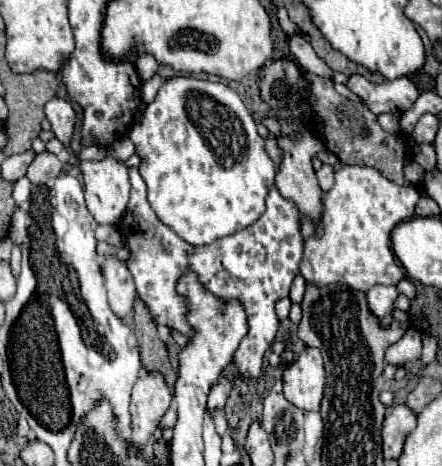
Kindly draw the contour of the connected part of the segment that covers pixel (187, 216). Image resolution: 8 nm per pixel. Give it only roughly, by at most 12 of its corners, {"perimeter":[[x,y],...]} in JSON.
{"perimeter":[[162,82],[130,140],[188,244],[254,224],[276,168],[224,82]]}

